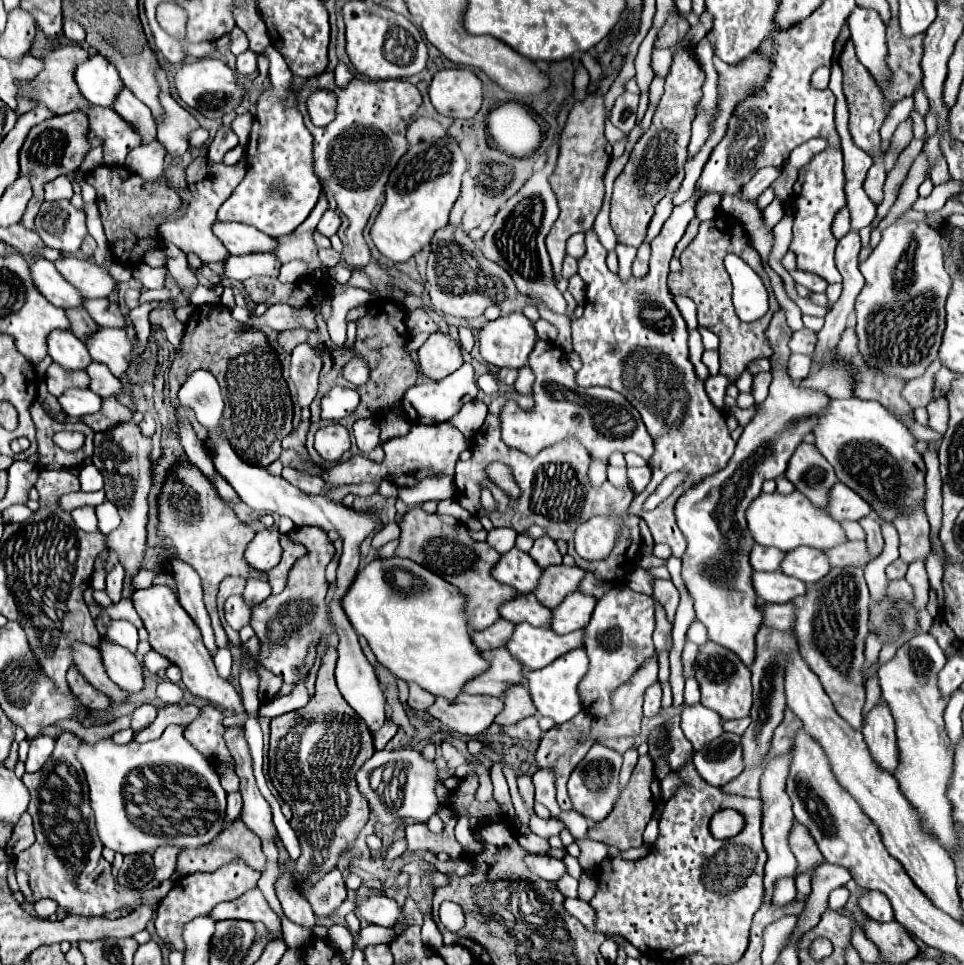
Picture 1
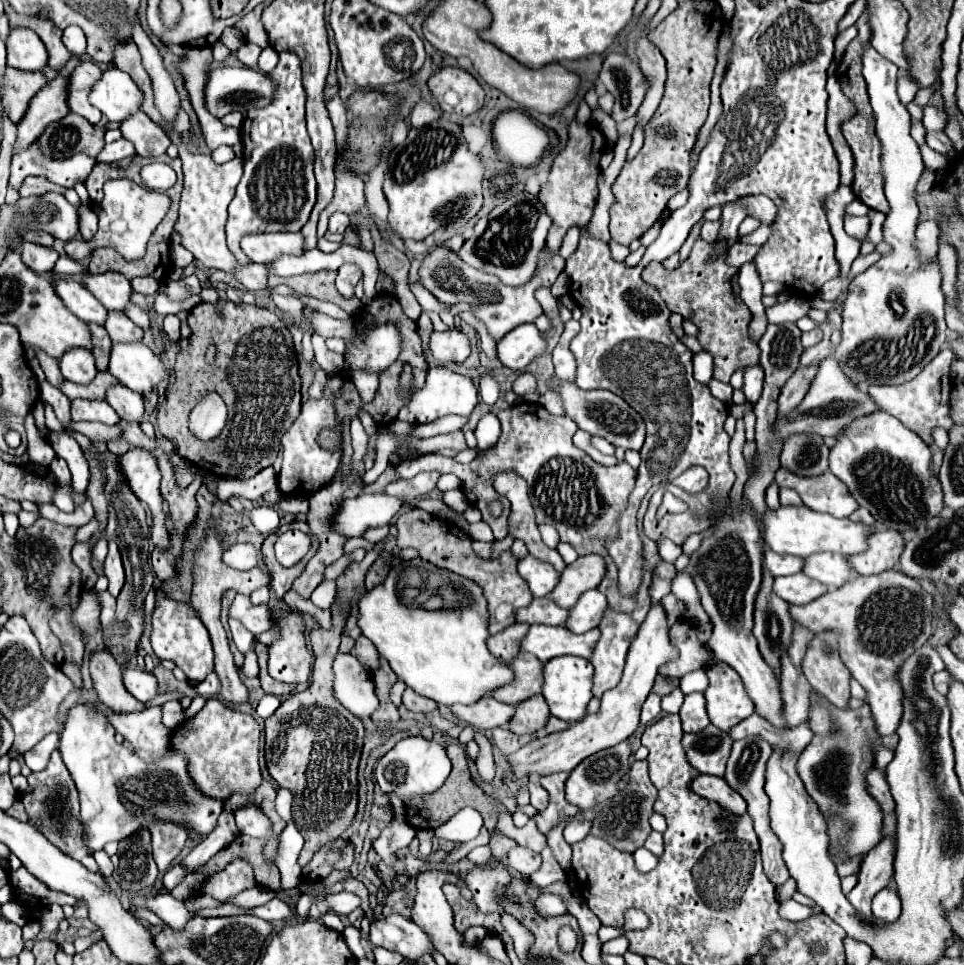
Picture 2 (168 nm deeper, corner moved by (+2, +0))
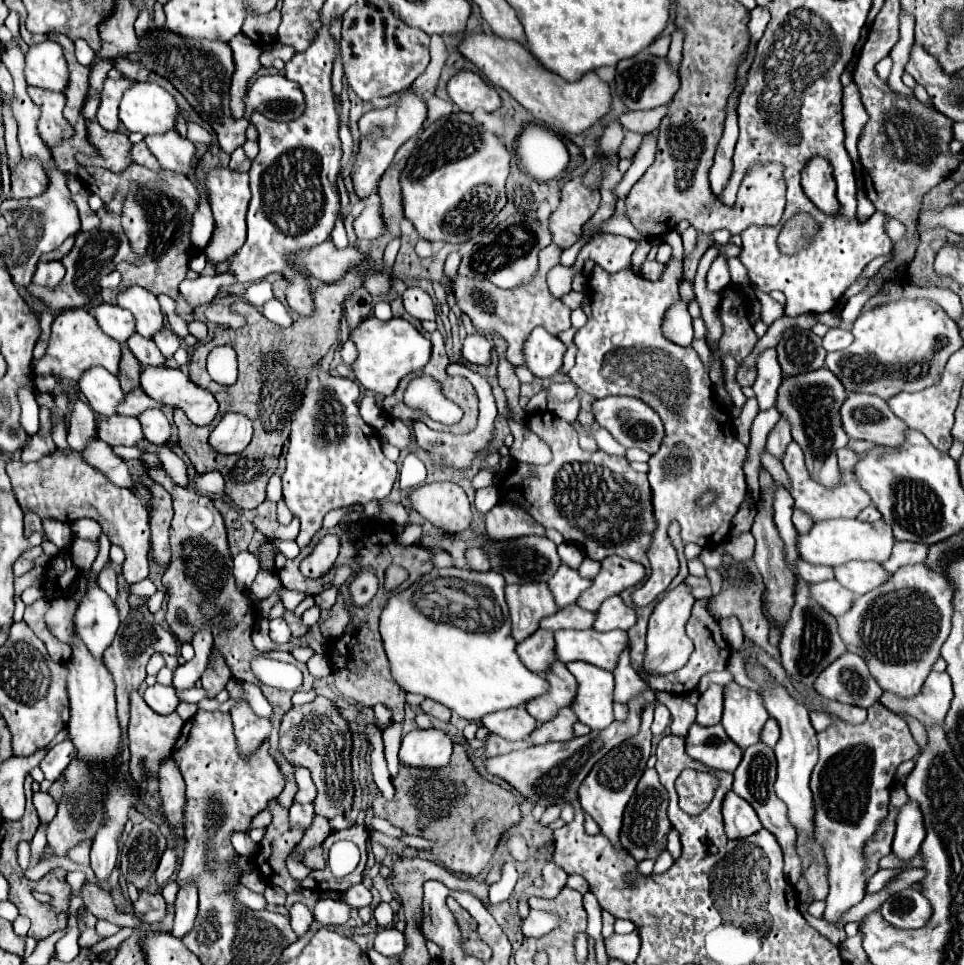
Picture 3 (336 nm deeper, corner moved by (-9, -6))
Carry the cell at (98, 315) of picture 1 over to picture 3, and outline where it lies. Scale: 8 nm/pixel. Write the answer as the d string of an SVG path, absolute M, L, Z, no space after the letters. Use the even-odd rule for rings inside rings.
M137 332L135 336L131 336L127 340L127 346L129 350L135 354L135 358L141 362L141 364L149 364L149 366L159 366L159 364L165 364L165 358L163 354L159 352L159 348L155 346L155 342L151 338L141 338Z

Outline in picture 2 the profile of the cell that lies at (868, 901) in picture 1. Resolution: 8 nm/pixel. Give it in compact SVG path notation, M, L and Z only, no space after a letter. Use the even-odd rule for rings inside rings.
M894 888L880 890L872 900L872 914L882 922L894 922L900 916L900 898Z

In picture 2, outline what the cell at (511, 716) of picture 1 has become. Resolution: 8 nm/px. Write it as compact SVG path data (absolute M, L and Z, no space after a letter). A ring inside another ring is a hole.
M538 694L516 706L516 714L508 724L508 730L512 730L514 734L534 734L544 730L548 718L550 718L548 704L544 696Z

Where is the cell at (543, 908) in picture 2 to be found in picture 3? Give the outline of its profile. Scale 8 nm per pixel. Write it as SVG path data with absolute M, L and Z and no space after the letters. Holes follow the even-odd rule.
M529 910L529 916L523 920L521 932L523 936L533 936L539 938L555 928L559 928L559 916L555 912L547 912L547 910Z

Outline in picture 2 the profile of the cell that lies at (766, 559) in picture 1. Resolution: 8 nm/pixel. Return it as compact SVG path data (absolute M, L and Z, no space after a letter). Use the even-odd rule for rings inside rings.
M766 550L764 566L774 576L788 576L788 574L796 574L804 568L804 558L800 558L800 556L782 556L782 554L776 554L772 550Z

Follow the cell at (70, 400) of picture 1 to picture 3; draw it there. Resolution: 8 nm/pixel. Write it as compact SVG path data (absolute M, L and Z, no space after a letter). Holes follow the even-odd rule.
M109 416L109 420L101 420L97 426L97 438L115 446L133 446L137 440L143 438L141 432L141 424L137 418L129 418L129 416Z

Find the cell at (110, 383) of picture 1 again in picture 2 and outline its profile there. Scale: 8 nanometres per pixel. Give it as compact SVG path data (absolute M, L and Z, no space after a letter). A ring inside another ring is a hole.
M122 384L108 390L106 402L118 412L118 416L124 422L140 424L144 418L144 398L138 392L132 392L130 388Z

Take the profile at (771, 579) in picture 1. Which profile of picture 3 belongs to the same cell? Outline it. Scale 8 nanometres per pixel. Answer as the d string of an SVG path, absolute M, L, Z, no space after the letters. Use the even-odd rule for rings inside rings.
M825 580L825 582L817 582L817 584L809 584L809 594L831 616L845 614L855 600L855 594L849 592L847 588L843 588L837 580Z

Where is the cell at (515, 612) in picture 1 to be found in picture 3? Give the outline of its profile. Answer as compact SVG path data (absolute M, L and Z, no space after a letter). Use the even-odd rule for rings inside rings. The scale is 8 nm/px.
M571 604L569 608L559 608L553 616L541 620L541 628L547 630L561 630L561 628L571 628L571 630L587 630L595 622L595 614L579 608L577 604Z

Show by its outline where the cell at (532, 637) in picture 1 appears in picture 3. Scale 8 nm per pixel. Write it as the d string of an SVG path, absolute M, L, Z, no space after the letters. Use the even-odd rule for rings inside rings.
M557 630L555 632L555 656L561 662L589 662L605 670L617 666L619 654L629 646L625 630L597 632L589 630Z

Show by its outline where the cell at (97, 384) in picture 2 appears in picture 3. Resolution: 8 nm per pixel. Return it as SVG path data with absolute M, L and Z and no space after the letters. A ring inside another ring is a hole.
M133 388L133 392L125 394L125 400L117 406L117 412L125 416L139 416L145 408L161 408L161 404L151 400L141 388Z

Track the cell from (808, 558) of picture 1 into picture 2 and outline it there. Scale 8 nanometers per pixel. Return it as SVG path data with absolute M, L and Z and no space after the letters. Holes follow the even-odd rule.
M822 552L806 558L804 574L810 578L820 580L828 588L840 588L852 578L854 568L842 554L832 554L832 552Z

